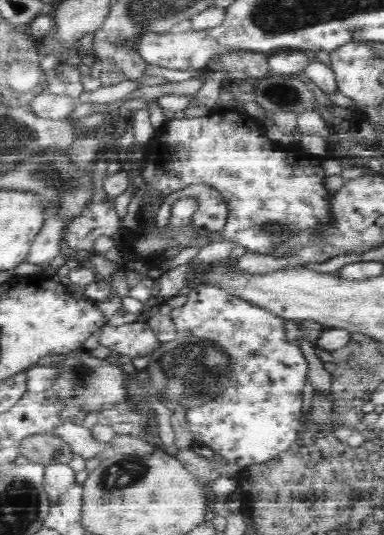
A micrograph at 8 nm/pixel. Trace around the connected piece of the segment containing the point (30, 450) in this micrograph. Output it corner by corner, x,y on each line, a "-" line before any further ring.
53,433
35,434
24,437
19,443
19,455
26,457
28,461
51,465
69,464
74,451

